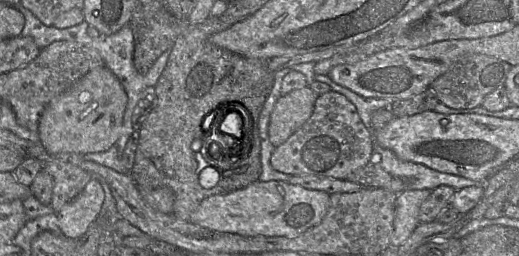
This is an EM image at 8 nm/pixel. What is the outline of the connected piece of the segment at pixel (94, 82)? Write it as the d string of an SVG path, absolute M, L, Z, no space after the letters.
M105 65L94 67L45 107L39 122L39 142L53 154L108 151L121 135L127 104L128 96L118 77Z

